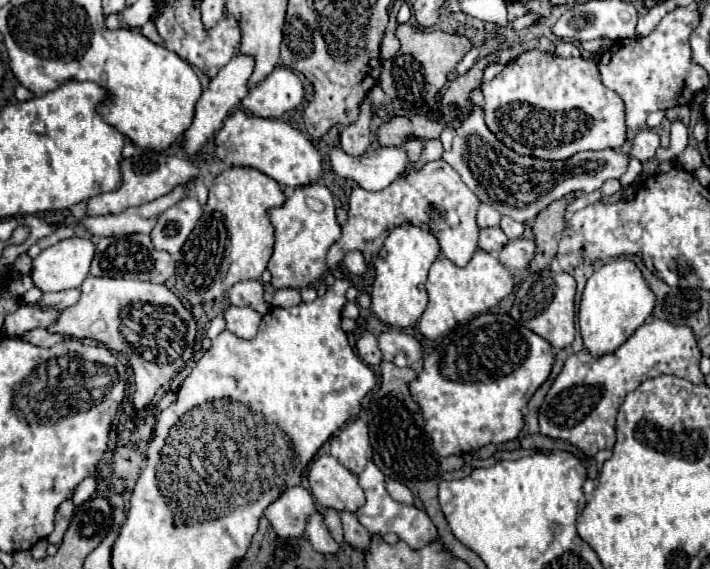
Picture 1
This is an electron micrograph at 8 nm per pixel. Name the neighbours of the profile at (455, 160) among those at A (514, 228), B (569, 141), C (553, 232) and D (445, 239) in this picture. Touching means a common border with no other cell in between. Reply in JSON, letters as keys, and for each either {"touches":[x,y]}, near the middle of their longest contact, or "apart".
{"A":{"touches":[515,220]},"B":{"touches":[527,155]},"C":{"touches":[550,203]},"D":{"touches":[462,180]}}

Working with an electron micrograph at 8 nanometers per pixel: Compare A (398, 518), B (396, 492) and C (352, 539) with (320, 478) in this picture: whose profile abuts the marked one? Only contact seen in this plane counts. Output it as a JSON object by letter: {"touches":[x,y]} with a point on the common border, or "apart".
{"A":{"touches":[364,495]},"B":"apart","C":{"touches":[349,511]}}

